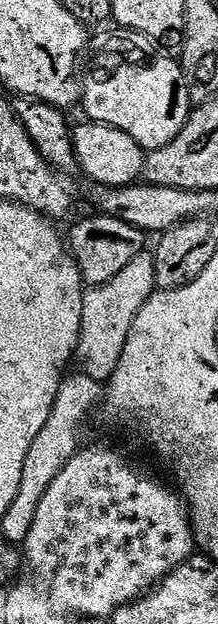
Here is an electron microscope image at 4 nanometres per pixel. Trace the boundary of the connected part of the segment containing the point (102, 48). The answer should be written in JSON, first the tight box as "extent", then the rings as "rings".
{"extent":[82,27,194,151],"rings":[[[119,27],[113,30],[109,37],[100,37],[93,45],[91,42],[87,54],[84,85],[82,81],[82,105],[84,101],[87,120],[126,131],[145,151],[166,147],[180,134],[194,108],[184,67],[175,56],[159,53],[164,51],[146,35]]]}

